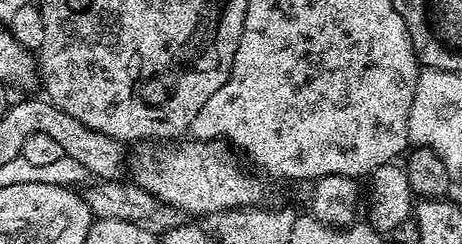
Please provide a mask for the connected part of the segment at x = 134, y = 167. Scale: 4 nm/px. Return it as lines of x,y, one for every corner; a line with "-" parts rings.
173,139
168,143
141,143
137,154
131,157
131,180
163,203
180,209
182,214
213,213
220,215
228,209
245,209
248,205
261,205
261,185
237,162
238,154
223,141

